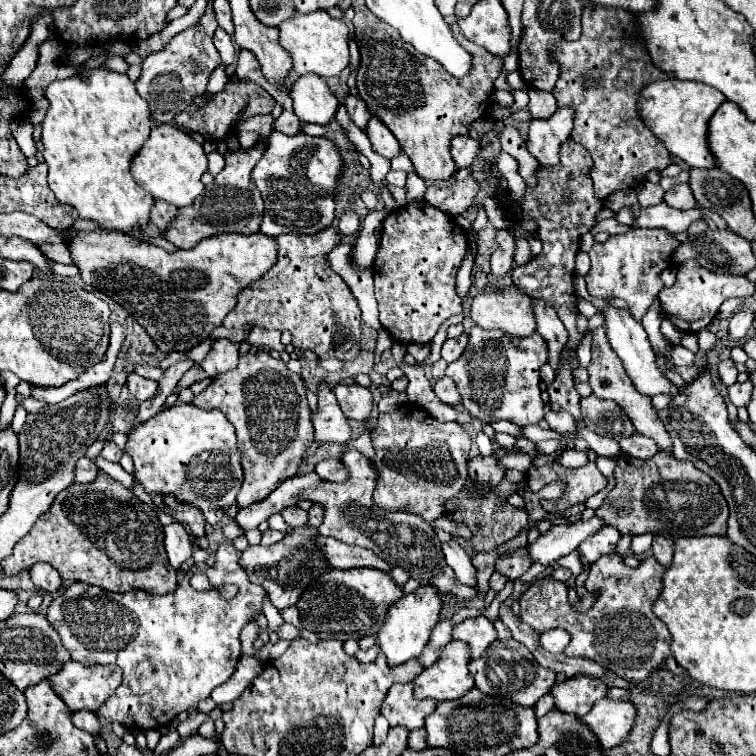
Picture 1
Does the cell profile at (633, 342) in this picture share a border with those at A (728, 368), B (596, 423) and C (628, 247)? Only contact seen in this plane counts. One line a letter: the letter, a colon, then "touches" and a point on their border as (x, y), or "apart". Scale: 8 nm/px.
A: apart
B: apart
C: touches (633, 317)

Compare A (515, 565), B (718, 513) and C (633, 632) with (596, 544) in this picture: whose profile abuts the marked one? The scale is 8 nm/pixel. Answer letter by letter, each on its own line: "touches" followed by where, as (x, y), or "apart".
A: apart
B: touches (615, 528)
C: touches (602, 556)

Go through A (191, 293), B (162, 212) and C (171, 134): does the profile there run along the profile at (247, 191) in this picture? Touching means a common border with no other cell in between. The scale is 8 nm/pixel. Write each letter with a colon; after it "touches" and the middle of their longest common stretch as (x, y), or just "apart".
A: touches (219, 234)
B: touches (173, 221)
C: touches (194, 200)

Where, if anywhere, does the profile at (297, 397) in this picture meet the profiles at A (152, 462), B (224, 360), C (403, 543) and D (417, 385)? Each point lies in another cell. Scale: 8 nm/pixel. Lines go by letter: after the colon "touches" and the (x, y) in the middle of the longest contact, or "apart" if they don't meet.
A: touches (235, 436)
B: touches (227, 371)
C: touches (271, 491)
D: apart

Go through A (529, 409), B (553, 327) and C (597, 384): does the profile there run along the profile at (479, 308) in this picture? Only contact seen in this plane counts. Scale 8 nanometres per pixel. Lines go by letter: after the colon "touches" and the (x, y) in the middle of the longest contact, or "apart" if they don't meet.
A: touches (505, 332)
B: touches (534, 316)
C: apart

